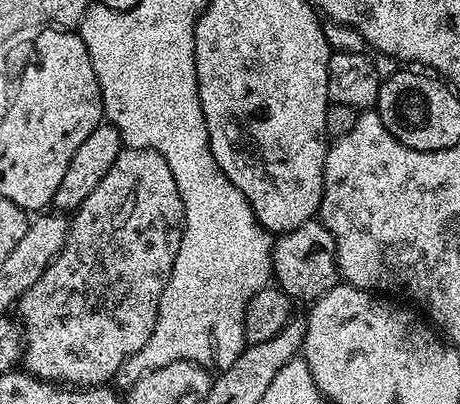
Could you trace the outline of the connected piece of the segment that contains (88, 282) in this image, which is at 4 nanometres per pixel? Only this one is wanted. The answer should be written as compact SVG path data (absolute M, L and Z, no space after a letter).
M121 147L106 178L71 217L64 248L50 262L46 274L22 294L18 323L24 334L22 364L28 373L74 388L99 388L115 381L120 367L154 334L160 299L174 270L183 233L182 194L178 194L166 158L149 148Z

